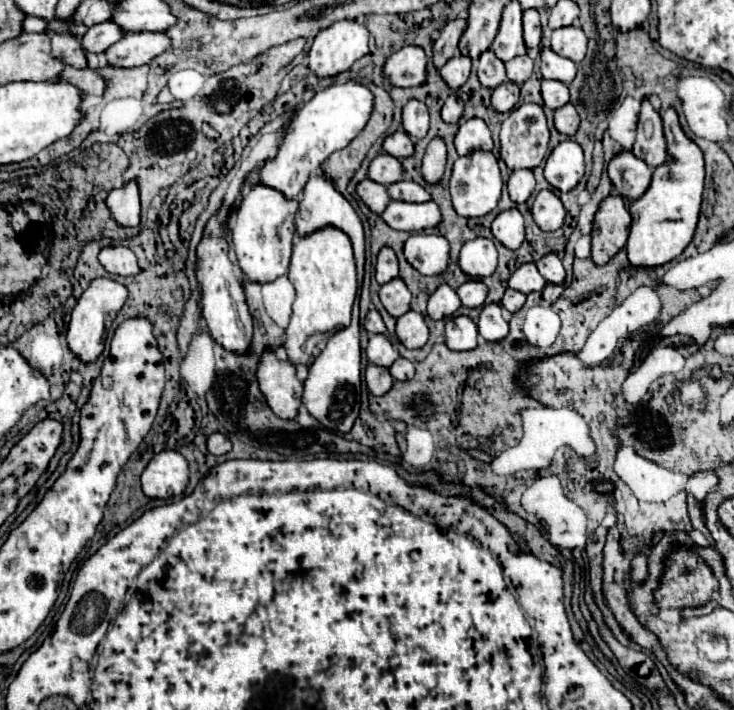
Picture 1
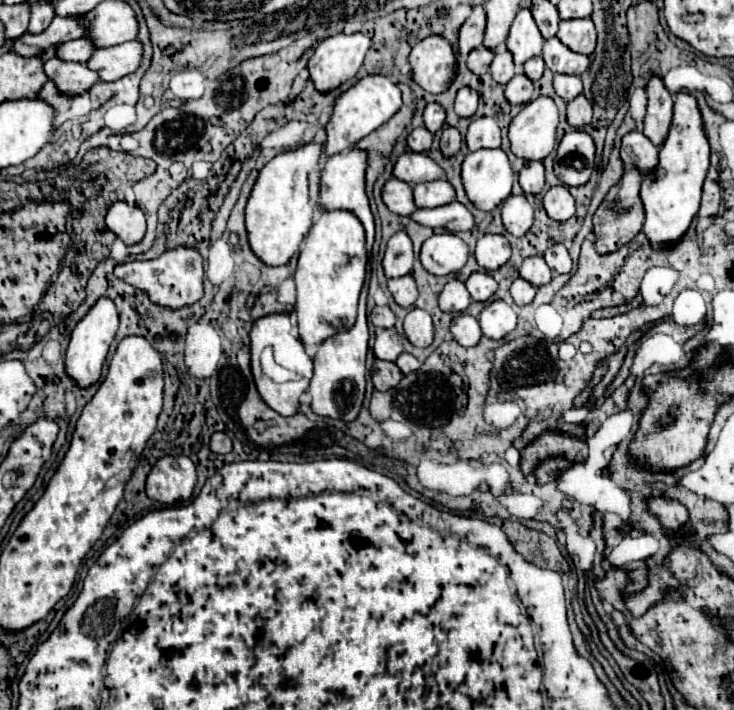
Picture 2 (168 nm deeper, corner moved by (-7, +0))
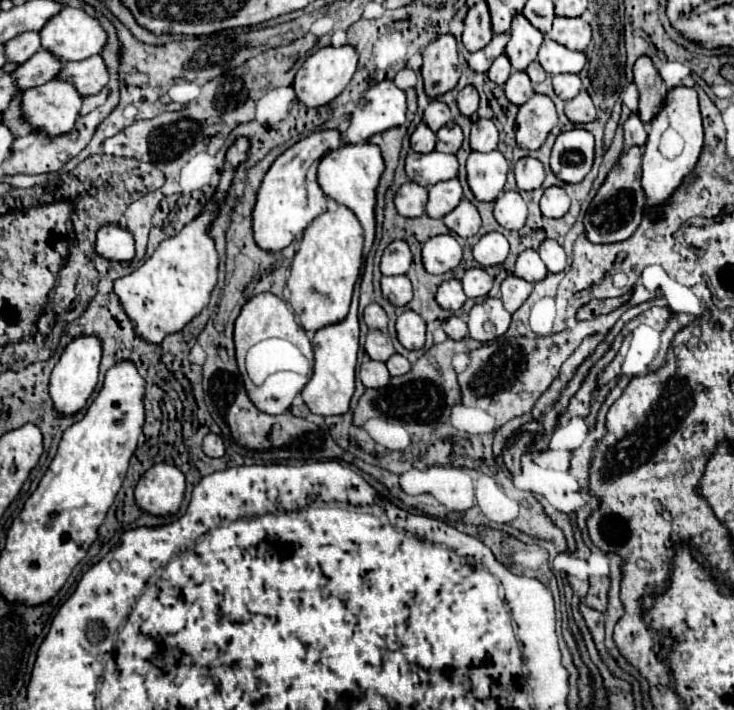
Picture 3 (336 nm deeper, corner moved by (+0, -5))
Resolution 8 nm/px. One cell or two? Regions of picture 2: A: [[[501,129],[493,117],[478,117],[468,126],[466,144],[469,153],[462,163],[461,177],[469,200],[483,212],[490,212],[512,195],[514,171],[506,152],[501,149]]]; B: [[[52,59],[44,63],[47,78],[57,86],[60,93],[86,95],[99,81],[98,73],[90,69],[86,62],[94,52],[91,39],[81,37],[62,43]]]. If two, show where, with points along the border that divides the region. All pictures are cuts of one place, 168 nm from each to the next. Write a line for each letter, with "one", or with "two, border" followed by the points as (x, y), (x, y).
A: two, border (500, 148), (484, 147), (469, 152)
B: two, border (55, 56), (62, 60), (85, 63)

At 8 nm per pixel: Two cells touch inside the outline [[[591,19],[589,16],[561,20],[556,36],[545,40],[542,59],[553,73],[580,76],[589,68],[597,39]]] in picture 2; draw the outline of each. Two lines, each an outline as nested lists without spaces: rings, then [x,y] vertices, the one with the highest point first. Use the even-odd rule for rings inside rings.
[[[589,16],[581,19],[561,20],[556,33],[557,38],[571,51],[592,55],[596,47],[597,31],[591,19]]]
[[[557,36],[545,40],[542,59],[545,61],[545,66],[555,74],[580,76],[591,65],[590,56],[571,51]]]

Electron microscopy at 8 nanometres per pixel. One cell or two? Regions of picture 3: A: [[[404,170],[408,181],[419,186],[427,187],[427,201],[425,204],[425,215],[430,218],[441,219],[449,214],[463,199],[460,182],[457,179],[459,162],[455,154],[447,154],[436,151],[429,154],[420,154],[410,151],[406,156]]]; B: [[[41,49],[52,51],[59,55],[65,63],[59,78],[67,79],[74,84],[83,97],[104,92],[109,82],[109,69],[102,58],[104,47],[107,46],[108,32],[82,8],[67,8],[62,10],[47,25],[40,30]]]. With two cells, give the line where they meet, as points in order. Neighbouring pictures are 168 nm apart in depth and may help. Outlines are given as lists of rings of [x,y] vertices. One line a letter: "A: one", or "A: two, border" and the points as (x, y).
A: two, border (456, 178), (451, 177), (438, 181), (427, 187)
B: two, border (100, 55), (95, 54), (84, 59), (65, 63)

